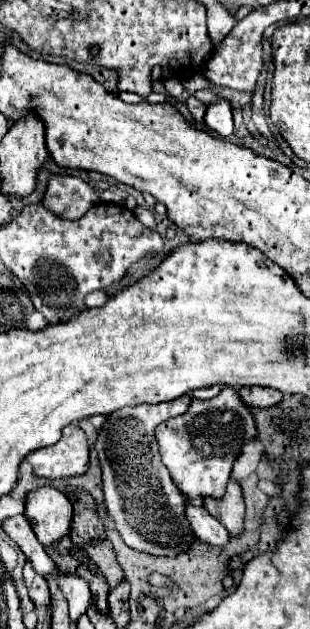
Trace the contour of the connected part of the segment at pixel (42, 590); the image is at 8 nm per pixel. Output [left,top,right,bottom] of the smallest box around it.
[23,562,49,606]

